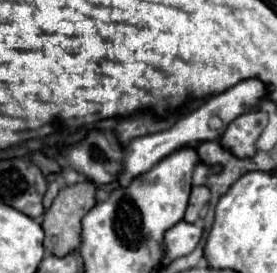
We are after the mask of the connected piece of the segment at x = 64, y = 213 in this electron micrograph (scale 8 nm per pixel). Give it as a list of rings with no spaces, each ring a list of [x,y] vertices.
[[[91,181],[63,187],[63,193],[55,197],[51,209],[43,215],[43,231],[47,239],[57,237],[57,245],[47,245],[57,257],[65,257],[79,249],[81,243],[81,219],[95,207],[95,185]]]

